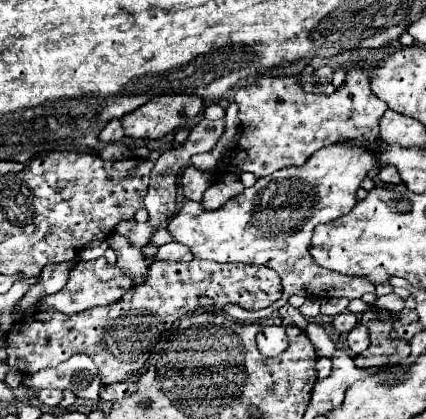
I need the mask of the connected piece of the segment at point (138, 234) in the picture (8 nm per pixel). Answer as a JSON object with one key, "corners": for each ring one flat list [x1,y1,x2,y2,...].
{"corners":[[125,221,125,223,117,225,115,233,127,237,131,245,135,245,135,247,143,247,143,245,151,239,151,235,155,233,155,227,153,227,149,221,147,221,147,223,133,223,133,221]]}

